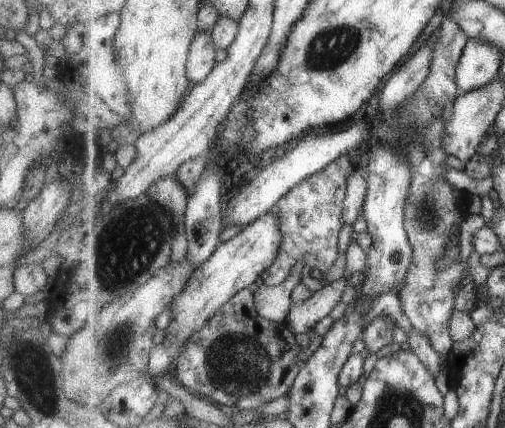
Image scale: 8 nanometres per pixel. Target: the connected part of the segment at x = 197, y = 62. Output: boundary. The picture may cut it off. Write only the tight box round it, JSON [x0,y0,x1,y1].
[187,31,217,85]

